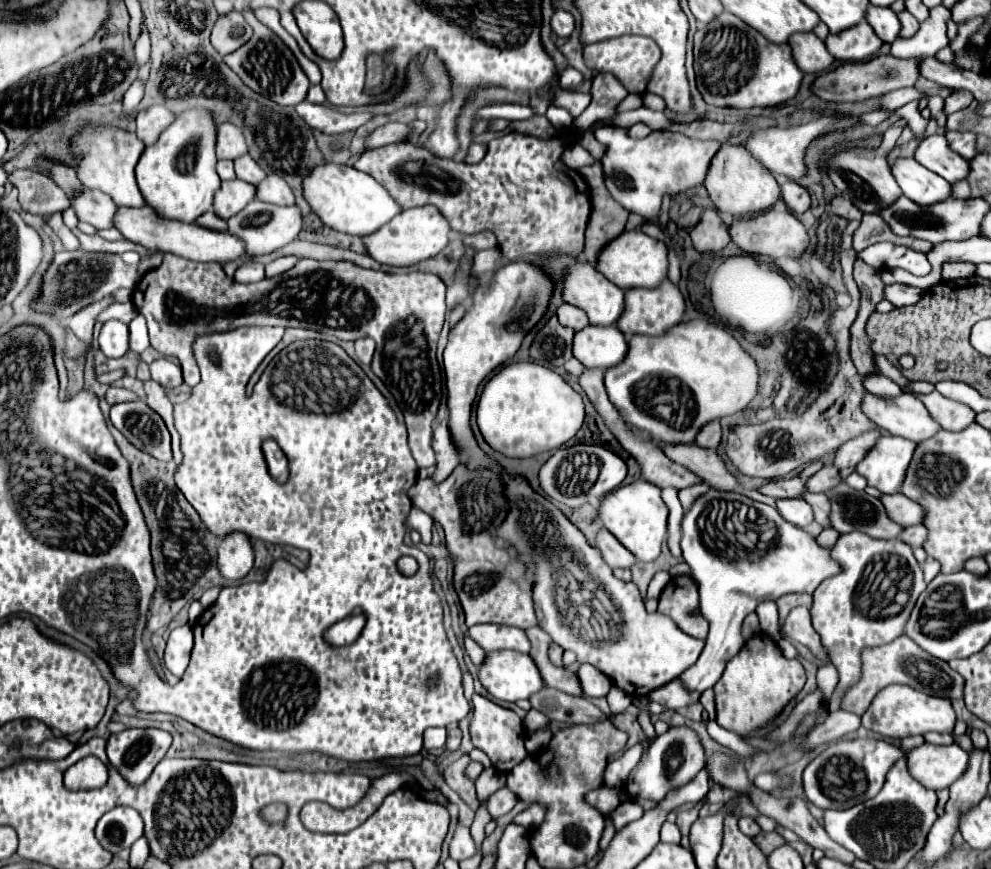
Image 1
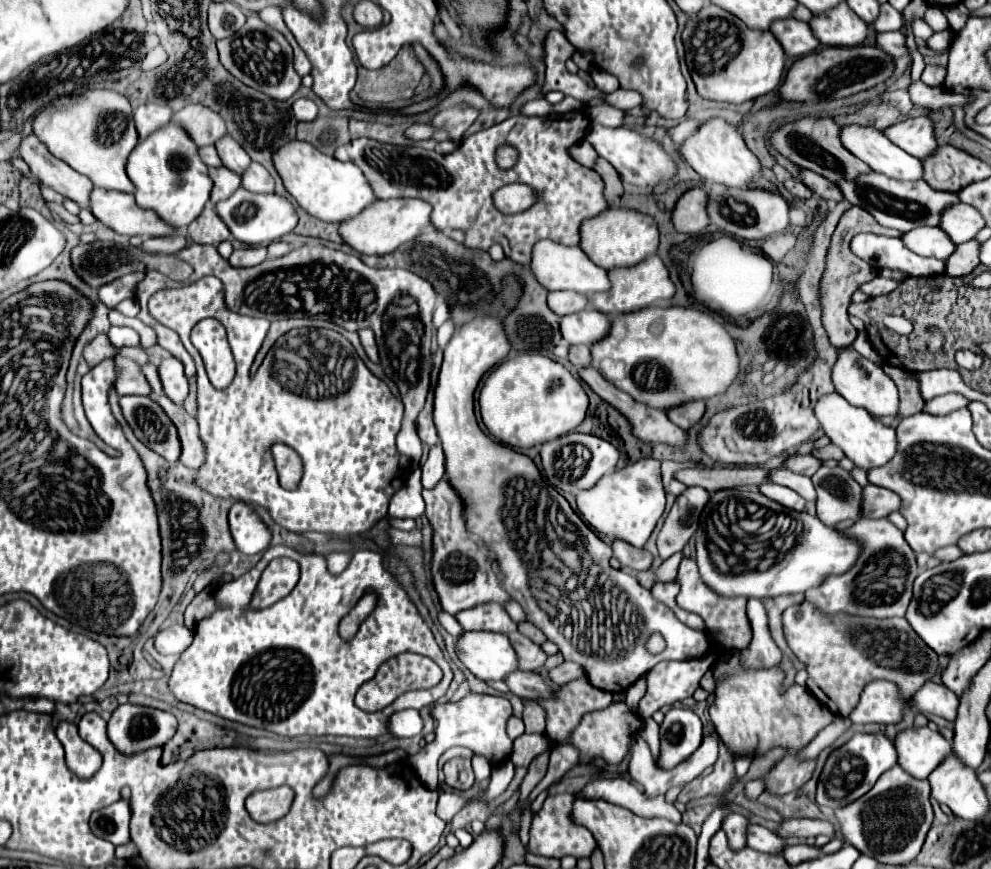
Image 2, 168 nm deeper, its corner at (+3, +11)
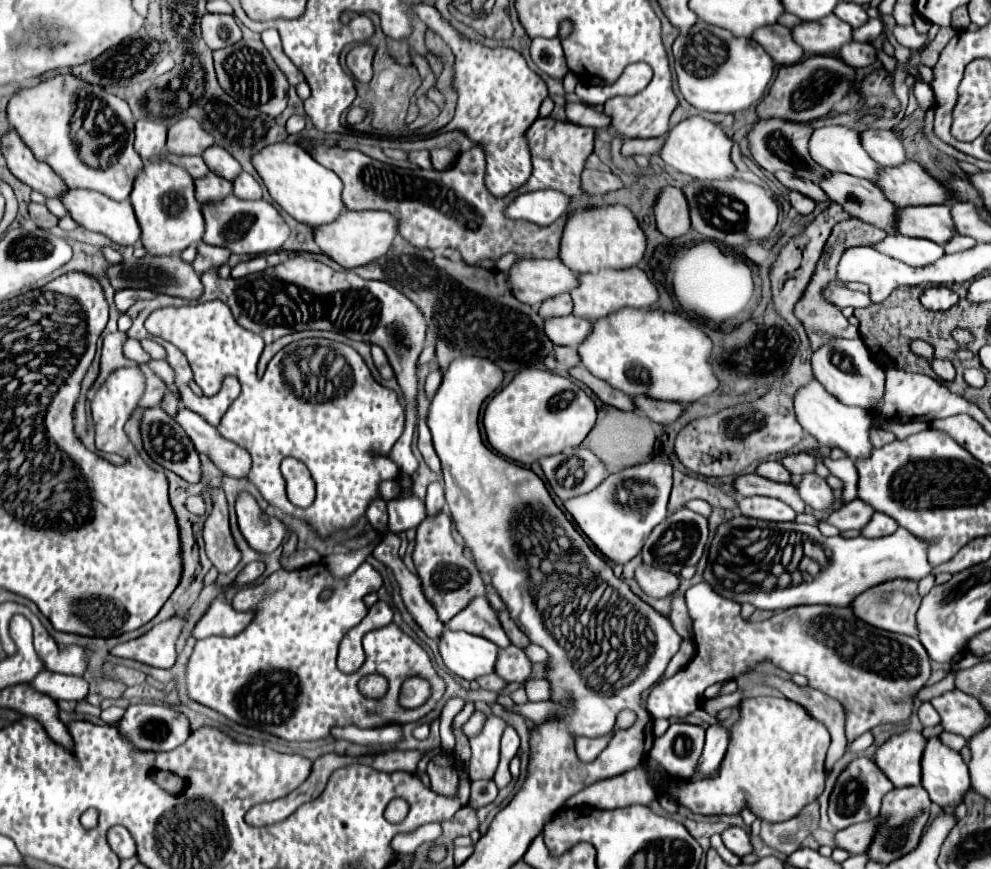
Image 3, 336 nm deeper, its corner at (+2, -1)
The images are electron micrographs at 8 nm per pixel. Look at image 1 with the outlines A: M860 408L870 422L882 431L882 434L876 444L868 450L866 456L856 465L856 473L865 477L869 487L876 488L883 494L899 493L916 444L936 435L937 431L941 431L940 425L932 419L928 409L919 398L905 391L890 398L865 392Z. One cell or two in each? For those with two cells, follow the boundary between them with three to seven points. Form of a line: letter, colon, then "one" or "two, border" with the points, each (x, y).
A: two, border (882, 432), (902, 436), (917, 443)

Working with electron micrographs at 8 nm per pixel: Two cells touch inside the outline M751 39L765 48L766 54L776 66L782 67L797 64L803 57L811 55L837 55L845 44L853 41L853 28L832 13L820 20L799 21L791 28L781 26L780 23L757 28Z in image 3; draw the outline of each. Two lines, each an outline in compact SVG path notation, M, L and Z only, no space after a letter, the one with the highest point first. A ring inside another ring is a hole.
M834 13L824 16L820 20L799 21L791 27L793 40L804 50L805 57L811 55L837 55L845 44L853 41L853 28L850 24L842 22Z
M780 23L757 28L751 39L765 48L776 66L797 64L805 57L803 48L793 40L791 28Z

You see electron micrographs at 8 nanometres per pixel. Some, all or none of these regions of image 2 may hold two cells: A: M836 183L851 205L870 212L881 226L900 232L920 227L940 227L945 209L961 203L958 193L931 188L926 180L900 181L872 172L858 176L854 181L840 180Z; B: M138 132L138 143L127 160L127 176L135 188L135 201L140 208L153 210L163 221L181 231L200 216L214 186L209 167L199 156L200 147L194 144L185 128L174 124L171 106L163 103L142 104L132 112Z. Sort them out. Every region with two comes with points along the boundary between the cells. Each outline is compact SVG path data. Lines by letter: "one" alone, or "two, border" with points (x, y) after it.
A: one
B: two, border (170, 121), (154, 131), (138, 141)

